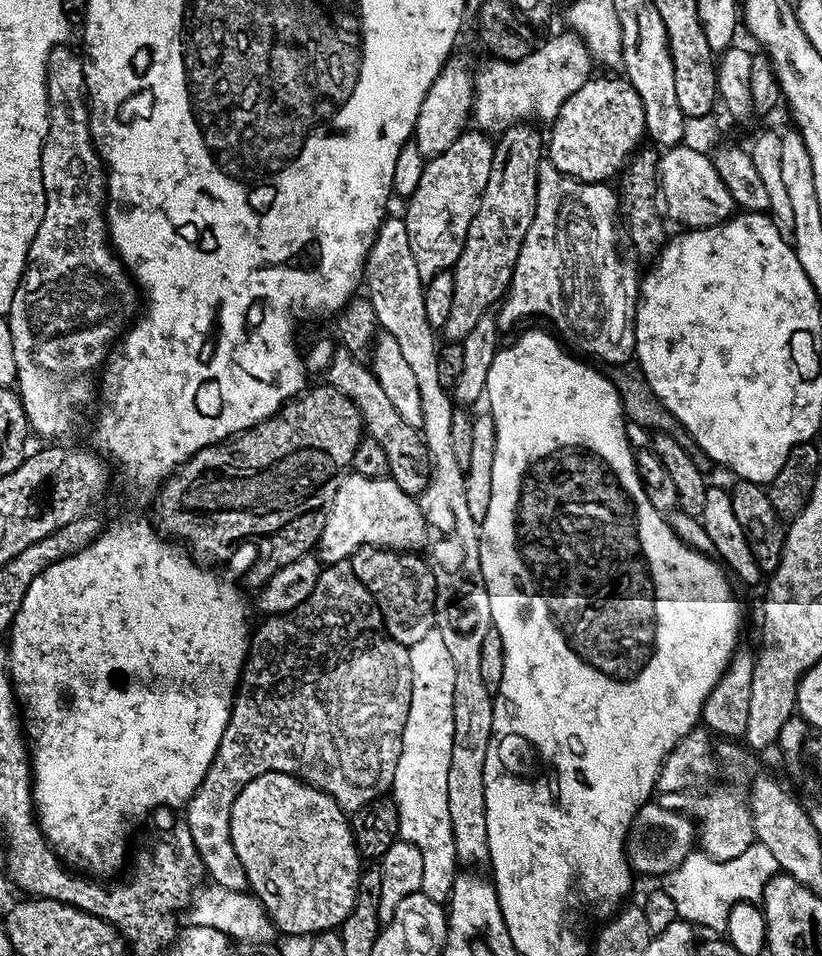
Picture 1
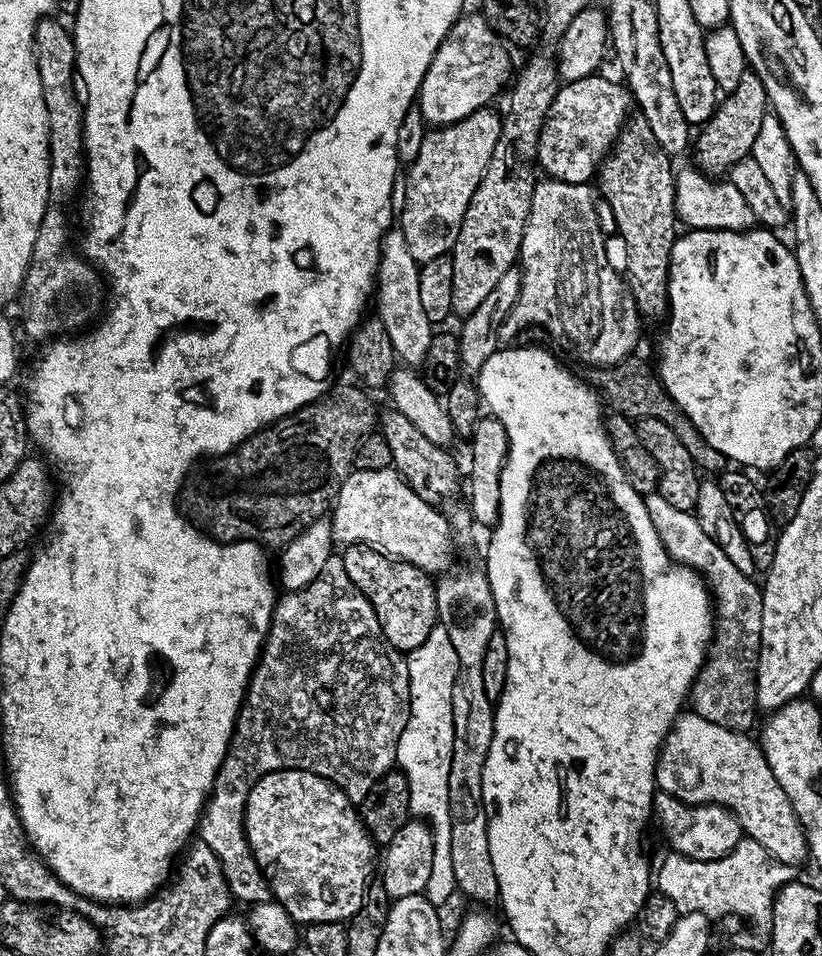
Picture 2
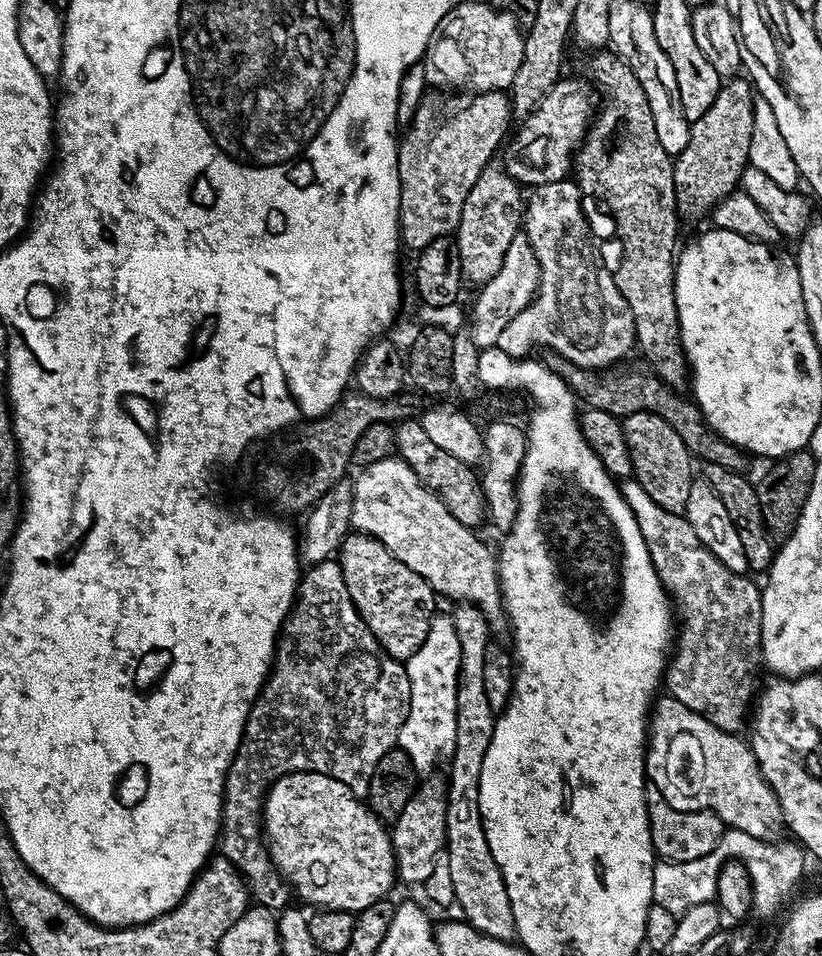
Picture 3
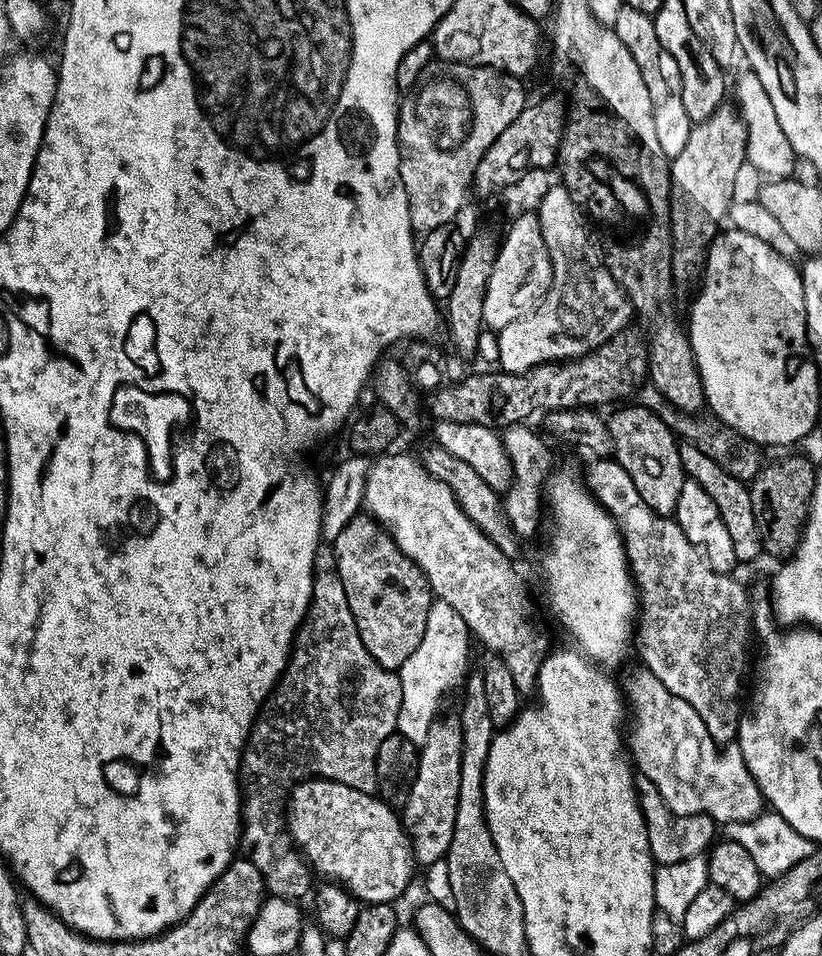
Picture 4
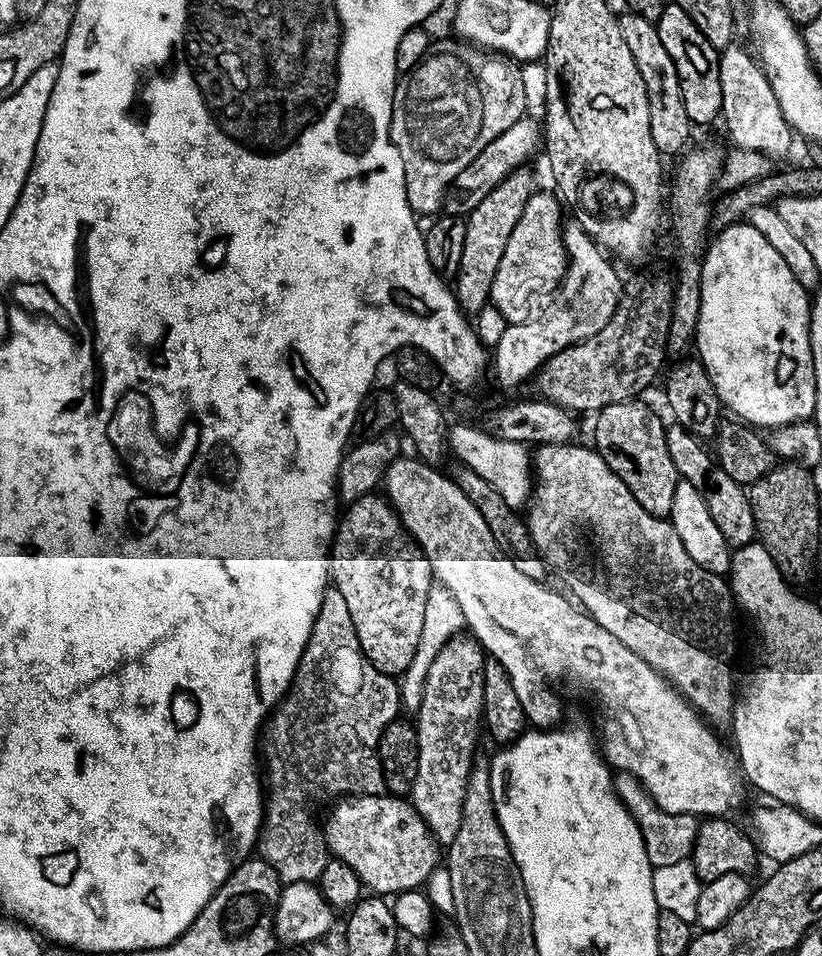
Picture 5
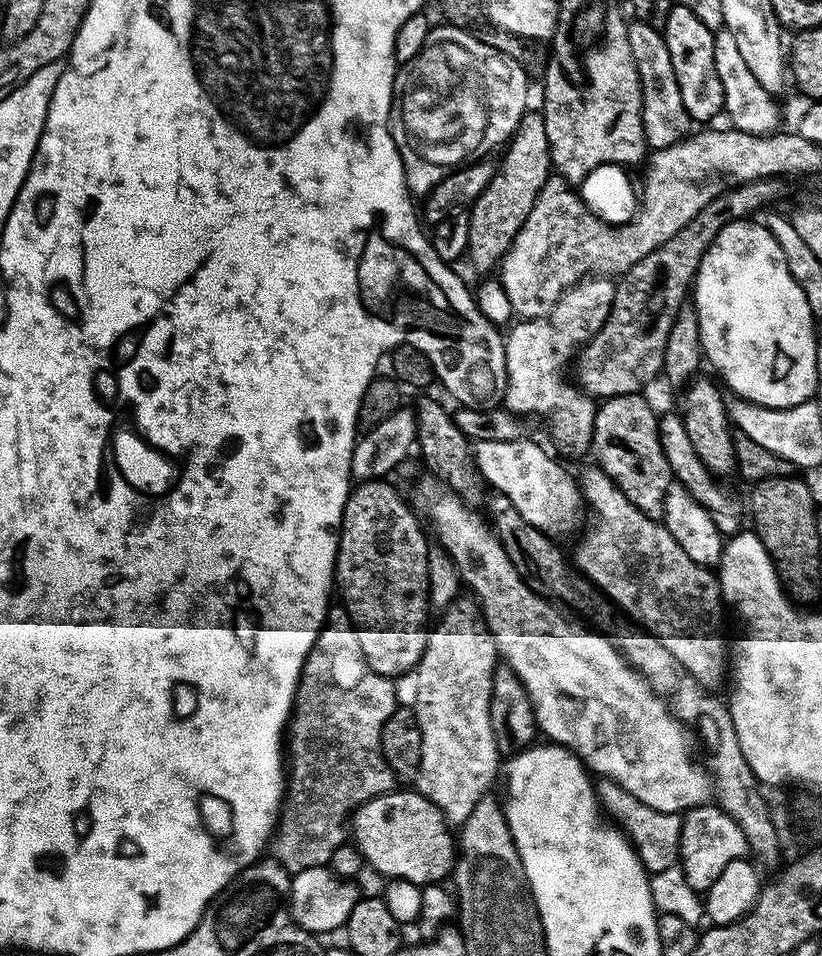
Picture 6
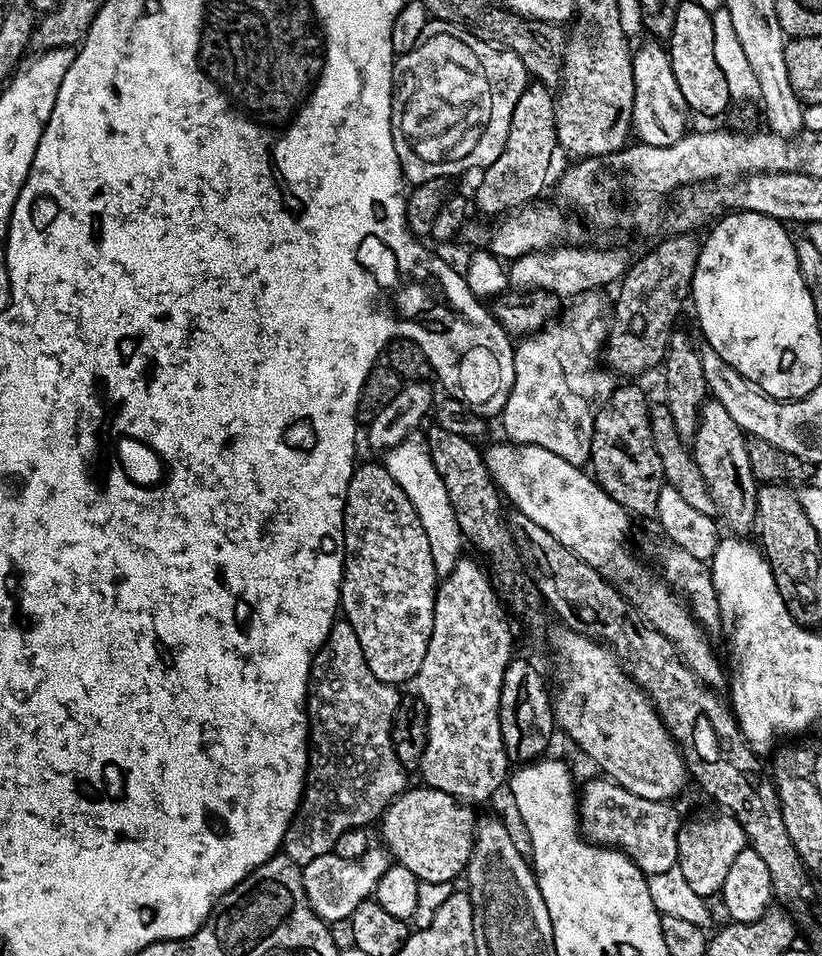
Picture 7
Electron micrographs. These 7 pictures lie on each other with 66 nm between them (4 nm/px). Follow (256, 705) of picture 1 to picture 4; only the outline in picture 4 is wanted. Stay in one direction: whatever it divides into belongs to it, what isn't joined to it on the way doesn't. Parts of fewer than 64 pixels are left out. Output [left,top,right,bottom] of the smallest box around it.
[238,570,402,898]

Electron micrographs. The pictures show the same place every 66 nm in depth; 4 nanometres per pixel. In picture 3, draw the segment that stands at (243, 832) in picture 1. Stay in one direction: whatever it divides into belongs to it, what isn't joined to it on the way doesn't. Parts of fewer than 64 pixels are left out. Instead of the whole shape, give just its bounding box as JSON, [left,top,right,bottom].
[262,772,397,914]

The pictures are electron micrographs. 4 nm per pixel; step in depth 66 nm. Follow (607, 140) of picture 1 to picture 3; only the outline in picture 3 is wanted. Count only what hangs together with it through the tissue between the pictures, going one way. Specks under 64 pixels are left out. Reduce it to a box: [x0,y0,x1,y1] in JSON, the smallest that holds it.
[506,78,594,186]

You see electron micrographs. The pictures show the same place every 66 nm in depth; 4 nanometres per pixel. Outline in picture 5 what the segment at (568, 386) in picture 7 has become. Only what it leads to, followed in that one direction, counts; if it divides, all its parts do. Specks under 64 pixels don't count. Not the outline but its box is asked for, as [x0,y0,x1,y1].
[494,223,622,388]

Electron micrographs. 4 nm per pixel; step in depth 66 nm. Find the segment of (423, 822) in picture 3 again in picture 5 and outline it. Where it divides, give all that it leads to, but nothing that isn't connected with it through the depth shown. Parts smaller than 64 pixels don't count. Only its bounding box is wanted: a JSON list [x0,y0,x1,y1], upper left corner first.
[410,635,485,846]

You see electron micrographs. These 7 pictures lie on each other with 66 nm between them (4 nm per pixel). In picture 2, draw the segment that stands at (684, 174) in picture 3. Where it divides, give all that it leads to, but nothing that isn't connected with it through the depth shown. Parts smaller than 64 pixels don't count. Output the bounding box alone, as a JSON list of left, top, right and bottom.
[694,70,769,178]

